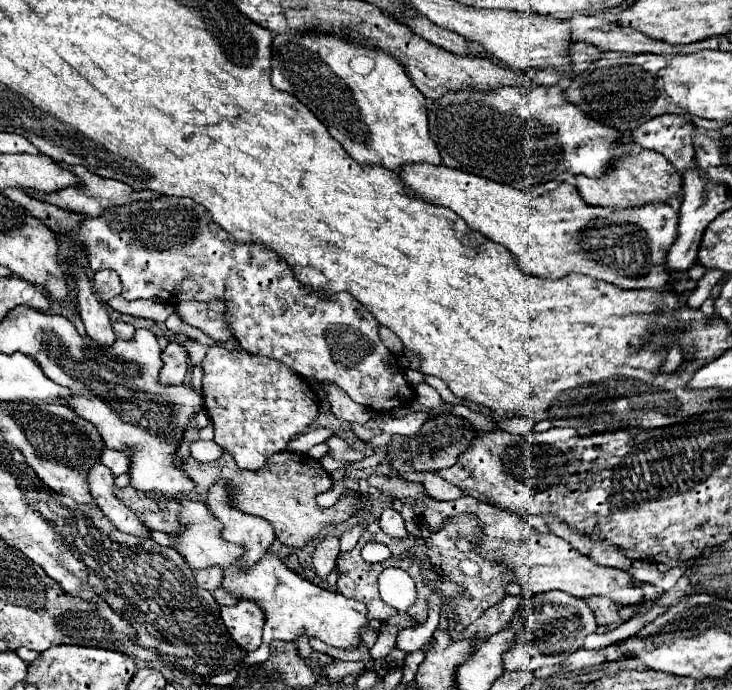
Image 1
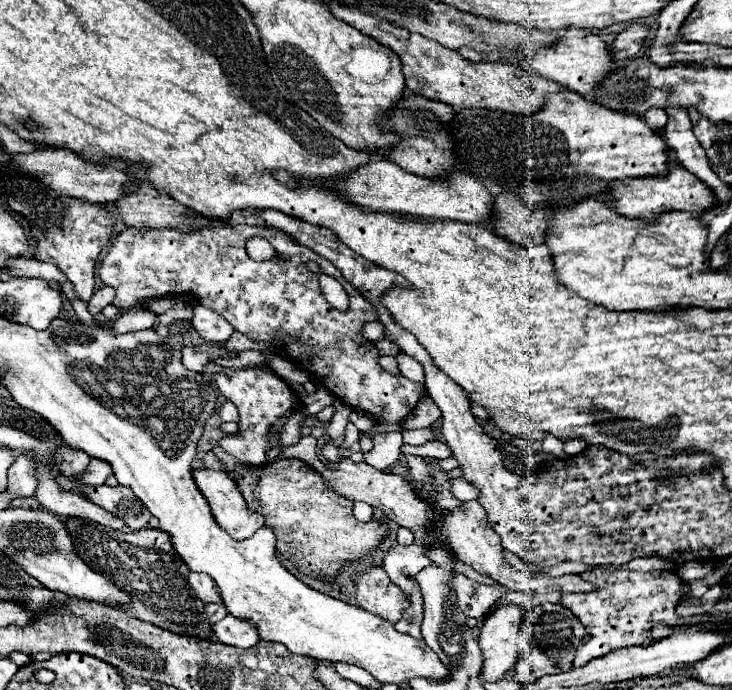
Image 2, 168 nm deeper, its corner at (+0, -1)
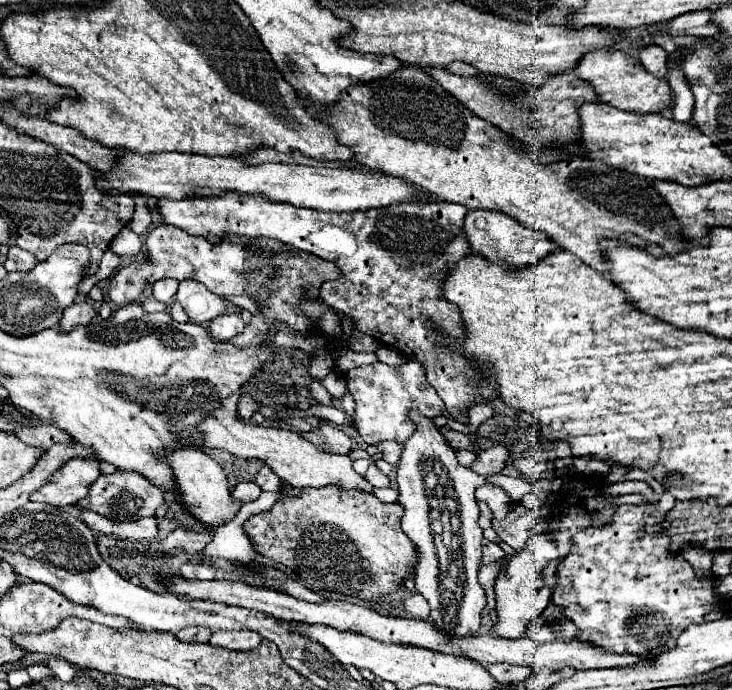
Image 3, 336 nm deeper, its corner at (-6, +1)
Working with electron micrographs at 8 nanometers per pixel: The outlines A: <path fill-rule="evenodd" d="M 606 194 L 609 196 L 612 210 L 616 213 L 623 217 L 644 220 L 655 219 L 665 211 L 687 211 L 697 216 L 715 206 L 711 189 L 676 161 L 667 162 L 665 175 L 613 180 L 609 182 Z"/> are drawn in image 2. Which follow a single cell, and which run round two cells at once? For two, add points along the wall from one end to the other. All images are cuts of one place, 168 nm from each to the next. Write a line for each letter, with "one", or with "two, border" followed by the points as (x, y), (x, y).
A: one

